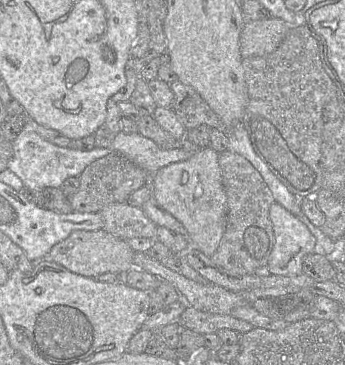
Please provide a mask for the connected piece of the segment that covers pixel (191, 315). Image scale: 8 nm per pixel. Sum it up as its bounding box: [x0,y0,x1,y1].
[179,306,254,334]

